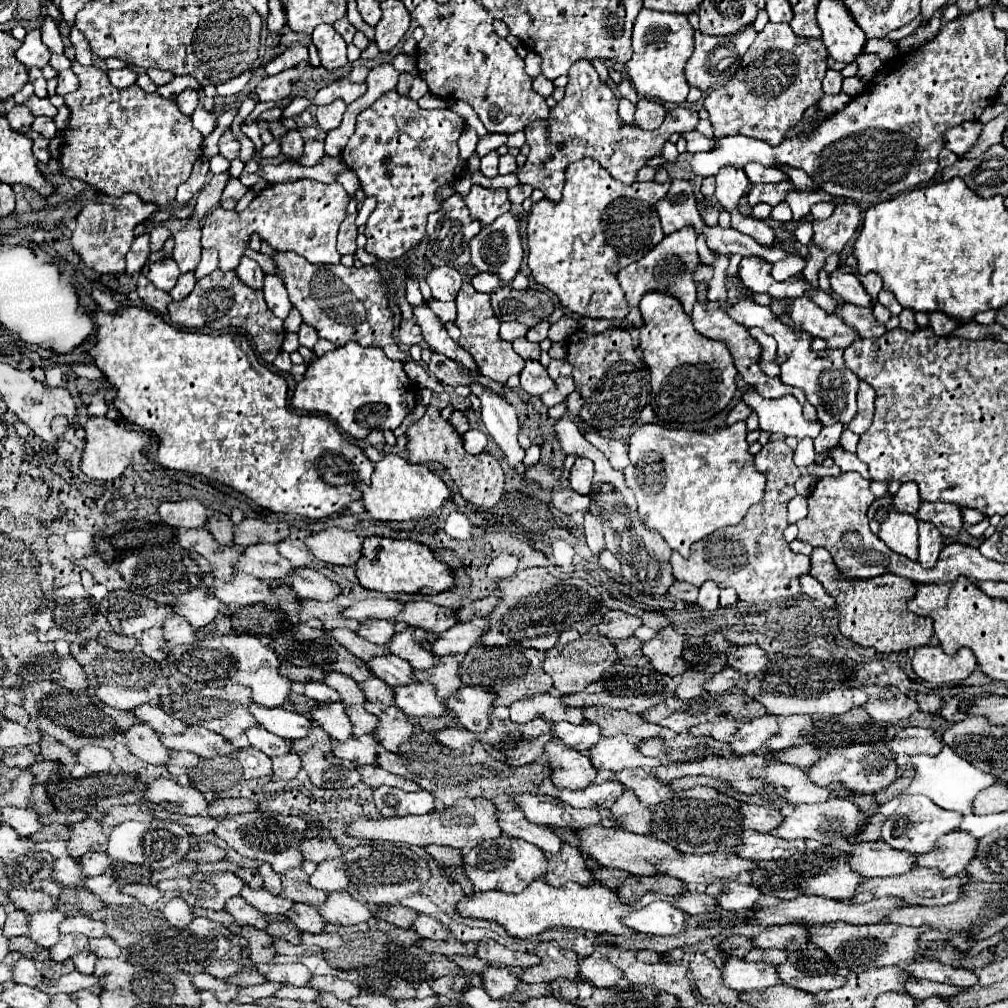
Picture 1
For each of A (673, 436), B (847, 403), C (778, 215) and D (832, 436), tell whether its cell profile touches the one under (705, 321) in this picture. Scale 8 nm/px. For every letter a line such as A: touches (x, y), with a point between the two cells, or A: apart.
A: apart
B: touches (735, 319)
C: apart
D: apart

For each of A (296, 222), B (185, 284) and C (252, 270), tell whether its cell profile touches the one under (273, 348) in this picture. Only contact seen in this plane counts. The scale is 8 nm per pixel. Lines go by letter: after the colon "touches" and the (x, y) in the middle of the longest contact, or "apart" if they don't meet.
A: touches (225, 271)
B: touches (187, 295)
C: touches (245, 283)

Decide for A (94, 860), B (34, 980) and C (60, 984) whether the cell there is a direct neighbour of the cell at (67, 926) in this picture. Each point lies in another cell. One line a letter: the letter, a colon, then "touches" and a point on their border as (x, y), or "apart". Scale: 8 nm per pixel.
A: apart
B: apart
C: apart

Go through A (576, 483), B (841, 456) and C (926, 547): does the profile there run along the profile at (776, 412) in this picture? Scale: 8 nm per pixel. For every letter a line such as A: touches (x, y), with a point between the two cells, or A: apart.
A: apart
B: apart
C: apart

